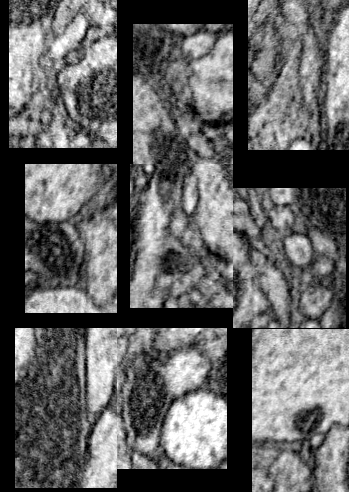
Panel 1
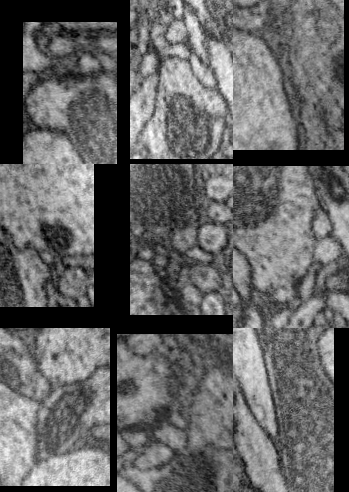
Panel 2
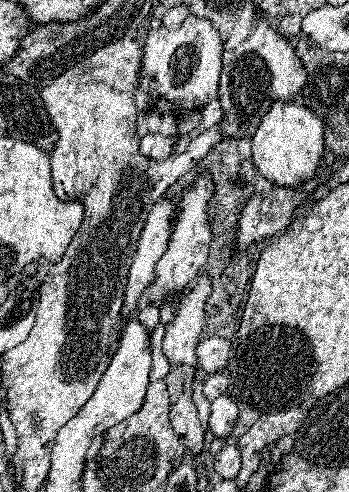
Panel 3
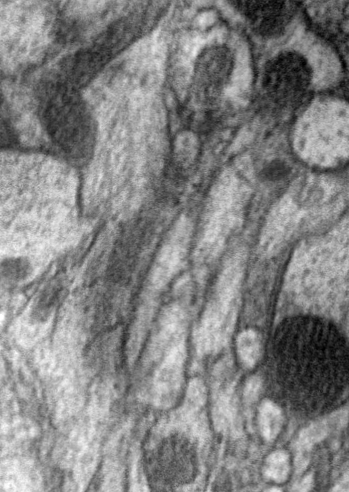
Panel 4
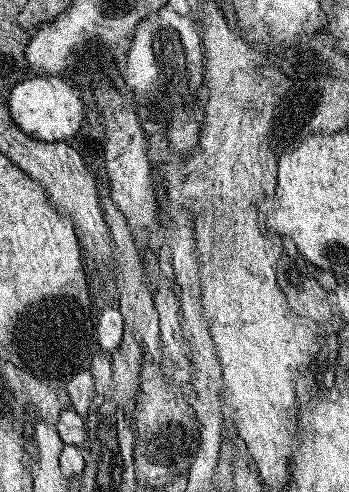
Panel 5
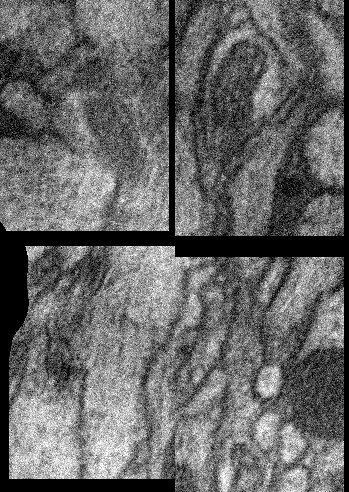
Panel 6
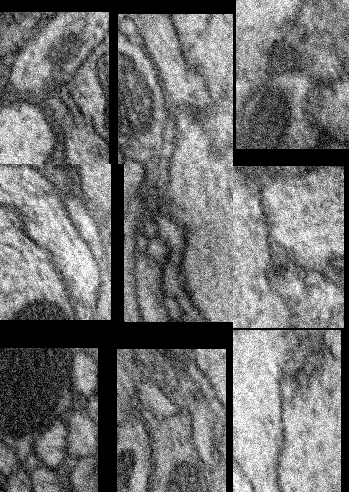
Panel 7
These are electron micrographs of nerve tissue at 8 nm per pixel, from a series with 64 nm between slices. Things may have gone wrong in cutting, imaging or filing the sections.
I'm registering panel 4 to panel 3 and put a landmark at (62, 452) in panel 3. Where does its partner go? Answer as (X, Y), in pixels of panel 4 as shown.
(109, 448)

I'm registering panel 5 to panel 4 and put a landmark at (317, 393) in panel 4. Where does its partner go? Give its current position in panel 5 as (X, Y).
(41, 360)

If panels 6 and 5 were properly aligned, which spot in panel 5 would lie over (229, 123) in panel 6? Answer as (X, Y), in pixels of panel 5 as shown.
(168, 98)

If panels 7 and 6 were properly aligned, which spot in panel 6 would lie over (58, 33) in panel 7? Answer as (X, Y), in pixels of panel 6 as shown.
(313, 30)

